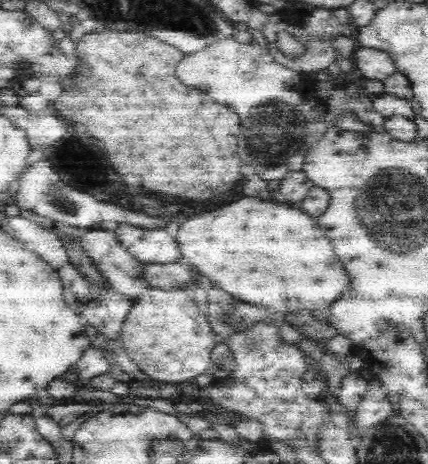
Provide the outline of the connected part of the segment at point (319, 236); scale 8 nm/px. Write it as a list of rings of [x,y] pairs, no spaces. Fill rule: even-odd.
[[[240,196],[236,200],[232,200],[230,204],[224,204],[224,206],[218,206],[218,208],[212,208],[212,210],[202,210],[198,214],[194,214],[192,218],[184,220],[180,224],[180,228],[177,228],[175,241],[183,262],[187,263],[189,266],[194,266],[202,276],[206,276],[213,286],[218,286],[225,290],[228,295],[232,295],[241,301],[247,302],[248,304],[253,304],[256,306],[263,306],[273,312],[277,313],[289,313],[298,311],[298,308],[310,308],[312,310],[314,306],[319,310],[326,310],[326,306],[338,296],[346,288],[346,274],[332,250],[332,243],[318,230],[318,226],[312,222],[315,218],[312,218],[298,206],[293,206],[291,204],[286,204],[282,206],[282,203],[270,204],[270,202],[262,202],[258,198],[248,198],[248,196]]]

